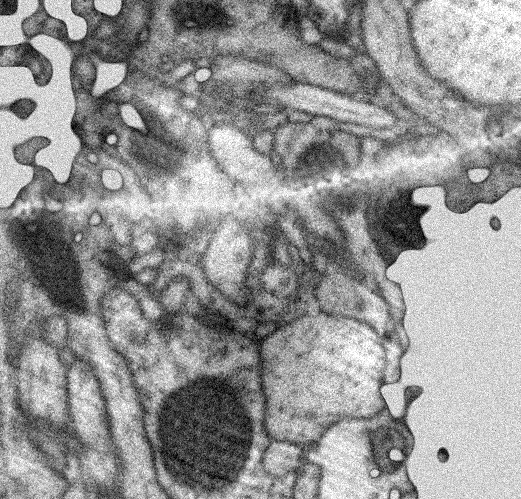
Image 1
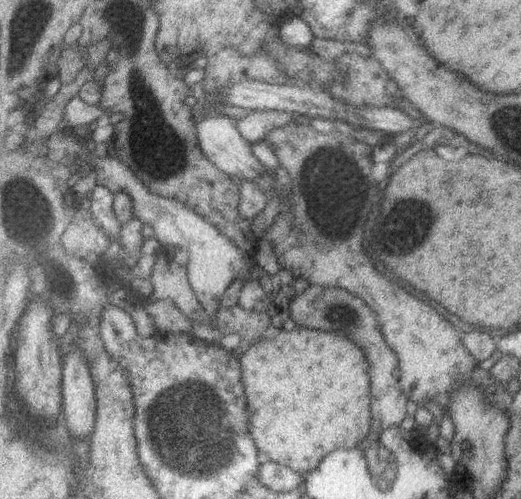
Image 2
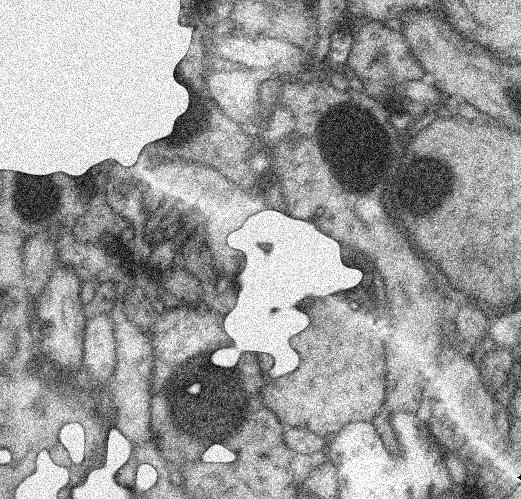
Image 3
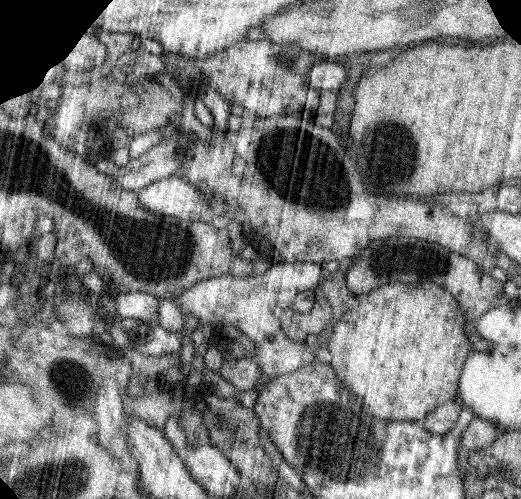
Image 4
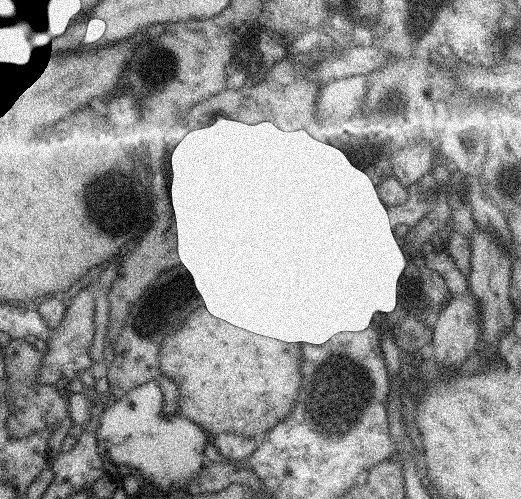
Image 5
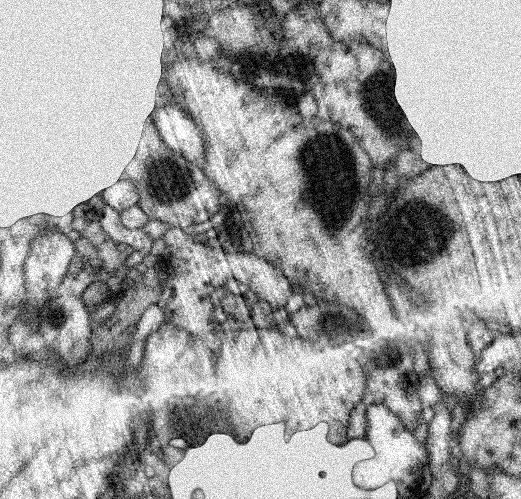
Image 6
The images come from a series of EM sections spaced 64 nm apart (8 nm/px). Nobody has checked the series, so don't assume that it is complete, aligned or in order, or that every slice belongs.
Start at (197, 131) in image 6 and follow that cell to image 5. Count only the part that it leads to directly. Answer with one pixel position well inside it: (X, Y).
(332, 102)

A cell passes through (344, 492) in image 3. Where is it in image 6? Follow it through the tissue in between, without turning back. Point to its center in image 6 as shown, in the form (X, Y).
(390, 464)

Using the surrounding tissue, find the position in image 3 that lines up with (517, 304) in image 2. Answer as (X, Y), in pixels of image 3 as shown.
(518, 277)

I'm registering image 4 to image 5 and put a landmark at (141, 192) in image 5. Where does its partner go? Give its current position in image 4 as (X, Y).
(365, 159)

